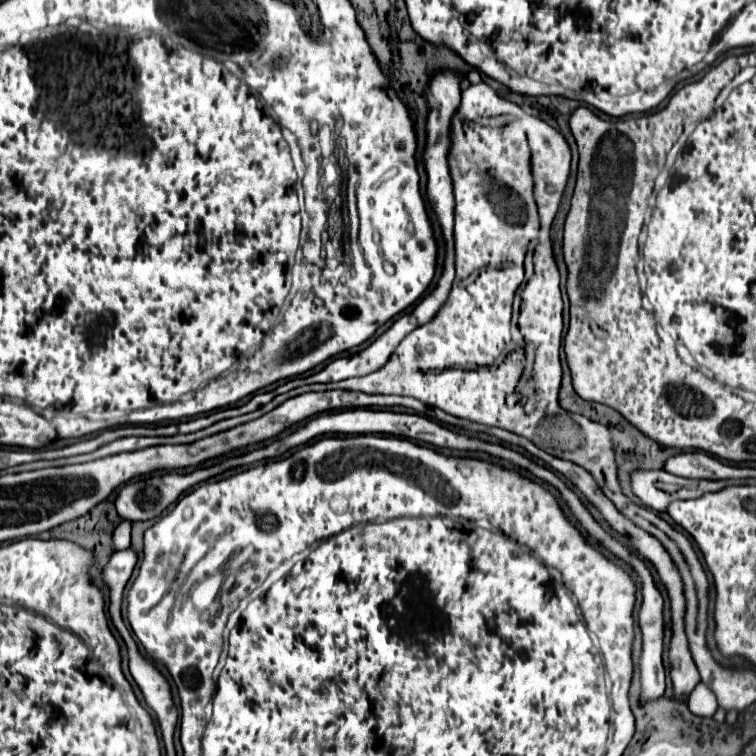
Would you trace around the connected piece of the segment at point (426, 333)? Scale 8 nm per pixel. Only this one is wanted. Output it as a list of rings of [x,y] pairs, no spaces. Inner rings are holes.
[[[486,82],[470,84],[462,92],[462,102],[460,102],[456,114],[450,120],[448,166],[450,166],[450,176],[452,176],[452,186],[454,186],[454,200],[456,200],[456,206],[454,206],[456,278],[454,278],[454,284],[452,284],[448,300],[436,312],[436,316],[428,324],[412,330],[398,344],[398,348],[394,350],[394,356],[390,356],[388,362],[382,368],[378,368],[376,372],[372,372],[368,376],[348,378],[348,380],[336,382],[336,384],[310,384],[297,387],[287,393],[277,395],[271,402],[254,412],[219,421],[194,433],[177,434],[170,437],[130,436],[118,438],[118,440],[114,440],[114,442],[110,442],[110,444],[106,444],[106,446],[102,446],[102,448],[98,448],[98,450],[94,450],[90,454],[80,454],[80,456],[60,458],[60,460],[28,462],[28,464],[14,466],[8,472],[22,472],[22,470],[38,470],[38,468],[46,468],[46,466],[66,466],[66,464],[90,462],[90,460],[98,460],[98,458],[104,458],[104,456],[110,456],[110,454],[134,452],[134,450],[140,450],[140,448],[146,448],[146,446],[189,444],[259,418],[272,411],[285,400],[310,392],[310,390],[334,390],[334,388],[342,388],[342,390],[358,390],[358,392],[366,392],[366,394],[400,394],[400,396],[418,398],[424,404],[428,404],[432,408],[440,408],[440,410],[444,410],[444,412],[448,412],[448,414],[452,414],[456,418],[464,418],[464,420],[478,422],[478,424],[484,424],[484,426],[504,428],[508,432],[514,432],[518,436],[528,438],[530,442],[534,442],[538,448],[542,448],[544,452],[548,452],[552,456],[570,460],[570,462],[586,468],[594,476],[594,480],[598,482],[598,486],[604,492],[604,496],[608,496],[608,500],[612,500],[616,504],[616,508],[624,516],[628,516],[636,526],[640,526],[642,530],[650,532],[666,548],[670,548],[666,534],[660,532],[656,526],[652,526],[648,520],[644,520],[642,516],[638,516],[634,512],[634,508],[638,508],[634,502],[630,502],[626,496],[614,494],[608,488],[604,472],[608,470],[608,464],[614,464],[614,454],[612,454],[612,448],[610,448],[610,432],[602,424],[596,424],[596,422],[591,420],[588,422],[589,426],[576,424],[572,420],[572,416],[566,410],[562,410],[558,403],[558,393],[562,380],[560,348],[562,346],[563,300],[560,289],[560,273],[556,262],[554,262],[554,258],[552,258],[550,224],[552,224],[552,220],[556,216],[560,198],[562,198],[566,182],[568,182],[570,158],[572,158],[570,156],[570,148],[568,148],[564,136],[558,130],[554,130],[552,126],[548,126],[538,116],[527,114],[517,104],[500,98],[496,94],[496,90],[492,86],[488,86]],[[536,238],[538,238],[538,244],[534,248],[534,276],[528,280],[526,292],[522,292],[522,308],[520,308],[520,320],[518,320],[518,328],[522,332],[523,341],[521,344],[517,344],[512,350],[506,347],[509,344],[508,339],[510,338],[512,300],[514,300],[514,294],[516,294],[516,290],[518,290],[518,286],[522,282],[522,276],[524,276],[526,246],[530,244],[530,240],[536,240]],[[572,436],[578,436],[578,440],[576,440],[578,444],[582,440],[580,448],[576,448],[576,450],[572,450],[572,448],[560,450],[560,448],[564,448],[564,444],[572,444]]]

